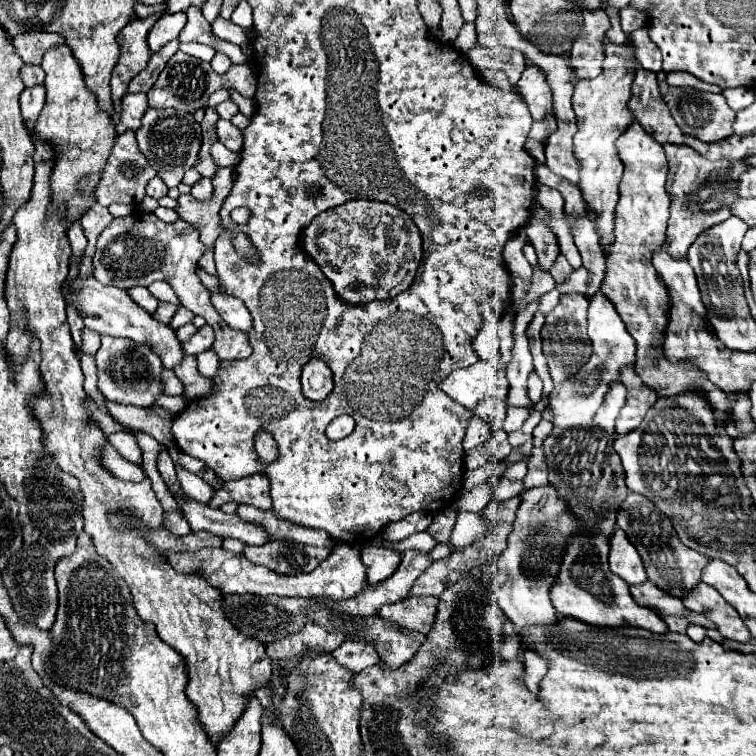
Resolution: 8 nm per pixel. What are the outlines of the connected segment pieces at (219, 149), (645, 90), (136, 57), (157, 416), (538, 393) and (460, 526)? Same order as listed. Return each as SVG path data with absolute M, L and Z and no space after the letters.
M216 140L216 144L212 144L212 160L218 164L218 166L230 166L234 168L238 164L238 154L234 152L228 152L224 148L224 144L220 140Z
M640 68L636 74L636 82L632 84L632 92L634 92L632 110L636 110L638 122L650 132L652 138L656 138L656 142L660 142L660 144L684 142L684 144L692 146L696 152L702 150L700 154L714 154L714 142L710 142L710 144L702 142L698 138L682 134L676 128L676 122L668 110L668 104L664 102L662 94L660 94L654 72Z
M156 12L154 16L140 18L132 16L132 20L120 30L118 44L120 44L120 58L112 70L112 98L120 100L130 80L148 64L152 52L148 46L148 30L156 24L156 20L162 16L162 12Z
M106 402L106 406L112 418L116 418L120 424L134 430L142 430L164 446L176 446L170 430L174 418L166 408L154 406L148 410L136 410L134 406L116 406L116 402Z
M532 372L530 374L530 378L528 378L528 398L536 404L536 402L540 402L540 398L542 398L542 382L540 382L540 378Z
M464 510L458 512L458 520L456 526L452 530L450 542L454 546L454 550L472 544L476 538L482 538L488 532L488 526L484 526L482 518L464 518Z

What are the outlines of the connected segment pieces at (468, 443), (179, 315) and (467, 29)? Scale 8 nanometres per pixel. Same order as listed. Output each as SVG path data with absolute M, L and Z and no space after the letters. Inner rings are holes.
M474 414L474 416L470 418L470 422L468 422L468 428L466 428L466 436L464 436L464 444L462 444L464 450L470 452L472 448L480 446L484 440L488 440L490 434L492 434L490 424Z
M178 308L178 312L174 314L174 318L172 318L172 322L170 322L170 326L176 330L176 328L180 328L182 324L186 324L186 322L190 322L194 318L194 314L190 312L190 310L186 310L186 308Z
M464 24L458 38L452 42L452 46L456 50L470 50L476 46L476 32L474 32L474 24Z

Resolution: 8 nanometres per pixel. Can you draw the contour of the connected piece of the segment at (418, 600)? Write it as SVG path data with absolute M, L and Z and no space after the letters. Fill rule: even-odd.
M408 596L406 600L382 606L378 616L390 620L406 630L428 634L438 610L438 598L434 596Z

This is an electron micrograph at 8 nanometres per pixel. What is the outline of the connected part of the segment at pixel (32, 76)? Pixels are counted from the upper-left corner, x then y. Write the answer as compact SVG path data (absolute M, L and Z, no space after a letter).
M22 64L20 78L22 78L24 86L36 86L36 84L44 82L44 70L38 64Z

